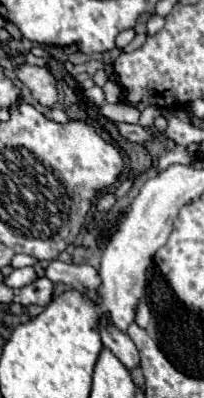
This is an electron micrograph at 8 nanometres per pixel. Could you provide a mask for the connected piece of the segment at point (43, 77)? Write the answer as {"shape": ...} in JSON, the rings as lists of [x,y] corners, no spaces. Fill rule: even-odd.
{"shape":[[[21,63],[17,67],[17,77],[23,85],[27,85],[31,89],[31,93],[35,95],[35,99],[41,105],[53,107],[57,103],[57,83],[55,83],[55,77],[51,75],[49,67]]]}

